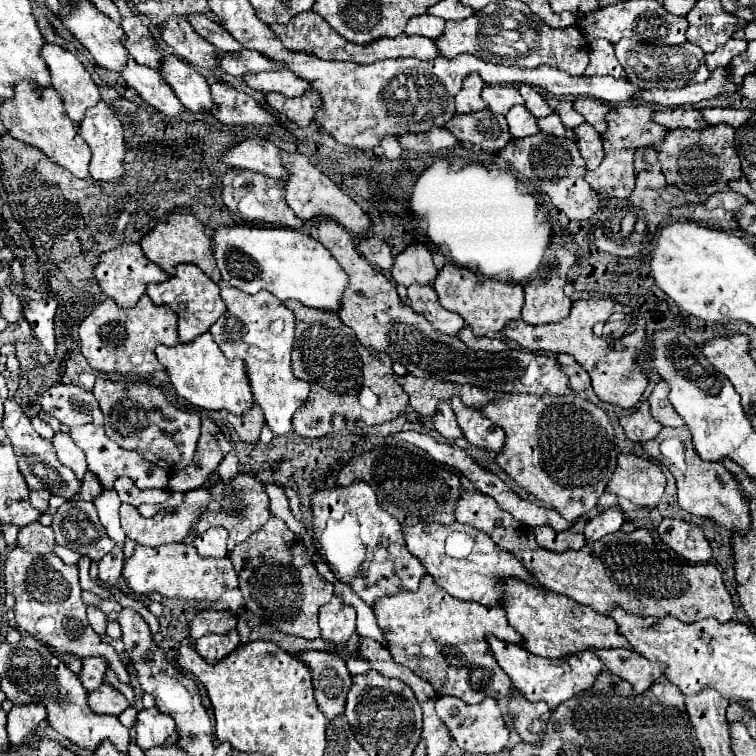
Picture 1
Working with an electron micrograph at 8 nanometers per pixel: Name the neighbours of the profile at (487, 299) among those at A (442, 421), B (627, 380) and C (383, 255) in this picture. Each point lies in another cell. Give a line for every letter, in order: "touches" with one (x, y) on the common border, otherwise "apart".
A: apart
B: touches (508, 322)
C: apart

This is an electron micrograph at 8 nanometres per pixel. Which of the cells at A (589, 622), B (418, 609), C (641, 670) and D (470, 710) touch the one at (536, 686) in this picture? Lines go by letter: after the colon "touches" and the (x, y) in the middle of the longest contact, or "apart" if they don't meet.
A: touches (551, 657)
B: touches (495, 659)
C: touches (597, 657)
D: apart

